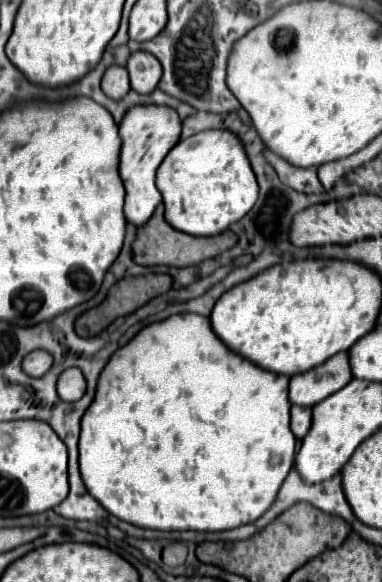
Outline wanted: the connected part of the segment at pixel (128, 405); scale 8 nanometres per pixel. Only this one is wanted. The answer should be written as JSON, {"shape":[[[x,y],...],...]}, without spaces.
{"shape":[[[183,313],[173,315],[161,323],[153,323],[139,331],[125,347],[121,347],[107,367],[103,369],[97,385],[97,395],[91,407],[87,409],[81,421],[81,439],[79,439],[79,469],[87,491],[99,501],[99,505],[115,515],[121,521],[127,521],[135,527],[157,529],[157,531],[229,531],[247,523],[257,521],[275,501],[283,479],[287,479],[295,463],[295,435],[289,427],[289,409],[291,401],[287,395],[289,377],[269,373],[247,359],[231,353],[217,335],[213,335],[209,317]]]}

